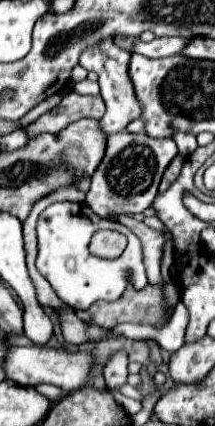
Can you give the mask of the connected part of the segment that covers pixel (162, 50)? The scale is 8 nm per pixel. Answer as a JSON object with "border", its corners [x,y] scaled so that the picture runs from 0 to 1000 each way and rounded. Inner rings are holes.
{"border":[[[777,85],[777,89],[721,89],[702,99],[628,99],[619,122],[647,122],[665,131],[693,136],[777,136],[777,131],[814,131],[842,127],[851,113],[870,108],[879,89],[842,89],[842,85]]]}

